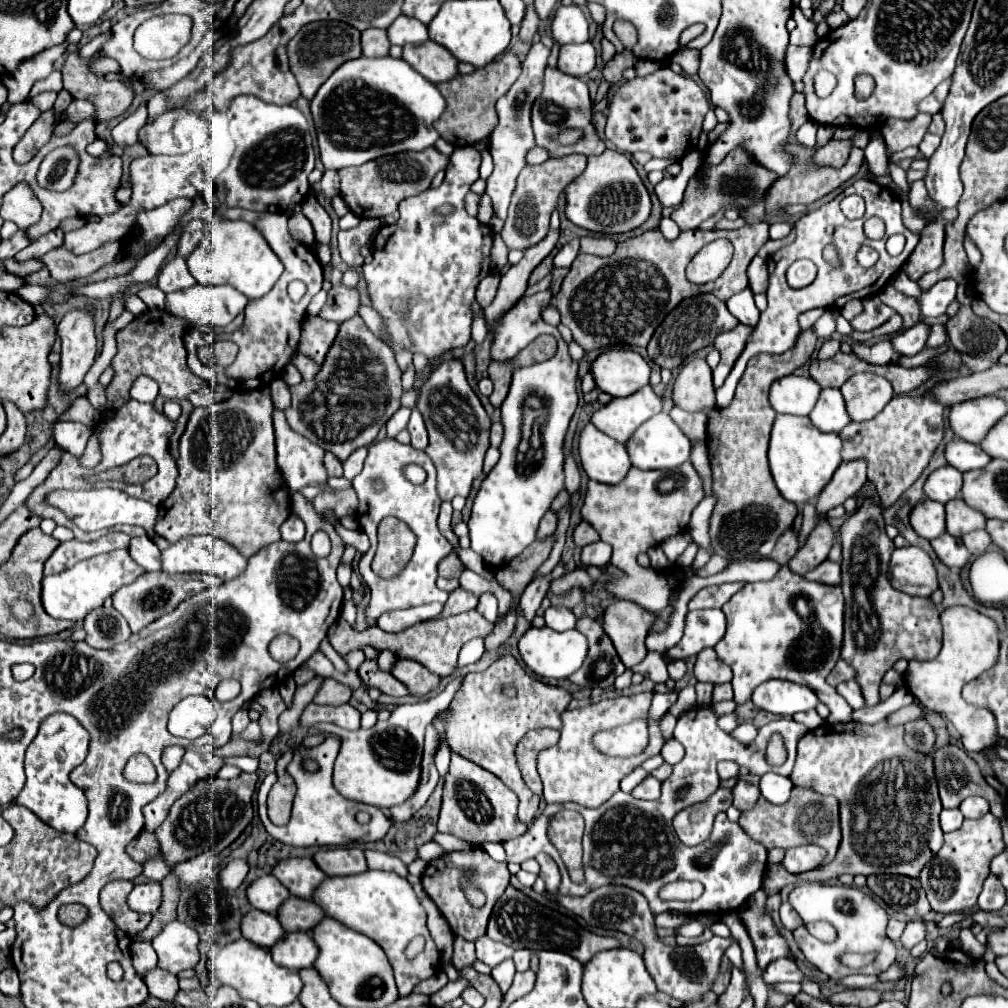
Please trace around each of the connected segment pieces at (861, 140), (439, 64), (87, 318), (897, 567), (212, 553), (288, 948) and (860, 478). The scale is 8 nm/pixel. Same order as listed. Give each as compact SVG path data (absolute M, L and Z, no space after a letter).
M819 126L817 144L813 148L805 148L799 142L789 142L789 146L785 150L787 150L787 154L791 154L793 166L791 166L791 172L787 172L787 176L777 178L775 184L771 184L771 190L767 190L767 196L765 196L767 212L777 212L777 210L783 210L783 208L793 206L793 204L811 204L811 202L819 200L821 196L829 194L831 190L839 188L843 182L847 182L849 178L853 178L859 172L859 168L861 168L861 164L865 160L865 146L869 142L869 134L865 130L859 130L853 136L853 148L851 148L849 160L847 160L847 164L843 168L827 168L827 166L817 166L817 164L811 162L815 150L821 148L823 144L827 144L833 138L833 132L835 132L835 126Z
M433 40L417 46L403 46L401 58L433 84L447 82L457 76L457 58Z
M81 310L65 314L65 318L57 326L57 334L63 340L57 374L59 392L69 394L83 382L97 356L91 314Z
M917 546L897 548L889 562L891 584L911 596L929 598L937 588L937 572L927 552Z
M187 536L169 548L161 550L161 570L167 574L198 573L205 576L207 588L221 586L223 582L233 580L239 576L247 566L247 558L243 558L231 544L225 540L219 540L215 536Z
M291 932L285 934L283 940L275 942L269 948L275 964L283 964L287 968L293 970L301 970L301 968L311 968L319 948L315 946L313 938L307 932Z
M863 460L843 462L835 470L831 484L827 484L827 488L823 488L823 492L819 494L817 512L821 516L825 516L831 508L843 504L849 496L855 496L859 492L859 488L867 482L865 470L867 470L867 464Z

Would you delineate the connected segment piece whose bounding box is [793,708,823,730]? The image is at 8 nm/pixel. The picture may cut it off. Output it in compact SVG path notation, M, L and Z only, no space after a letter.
M813 708L813 710L807 710L807 712L799 712L799 714L795 714L793 718L795 718L797 722L805 724L809 730L819 728L819 726L821 726L821 722L823 722L823 718L817 714L817 710L815 710L815 708Z

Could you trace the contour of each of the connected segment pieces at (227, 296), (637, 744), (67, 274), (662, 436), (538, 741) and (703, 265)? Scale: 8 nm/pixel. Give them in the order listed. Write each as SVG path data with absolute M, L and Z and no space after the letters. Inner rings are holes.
M201 286L167 294L165 310L183 318L189 326L227 326L245 306L247 296L231 286Z
M634 721L623 727L603 730L593 736L595 748L607 756L637 756L641 754L649 744L648 726L645 721ZM635 724L638 724L638 730Z
M109 242L101 248L97 248L95 252L75 256L65 246L59 246L59 248L49 250L43 260L45 260L45 266L49 268L53 280L65 284L65 282L73 282L79 278L87 278L89 274L103 268L105 264L115 262L119 248L121 248L119 242Z
M659 412L645 424L641 424L639 430L633 432L633 436L625 442L627 454L631 458L631 464L639 470L671 470L685 460L689 460L691 442L687 442L687 436L679 430L679 426L669 418L669 414Z
M543 728L543 730L537 730L537 732L527 732L517 748L515 748L515 756L517 756L517 766L523 774L523 780L527 784L527 788L541 796L541 778L537 774L537 754L543 750L543 748L549 748L549 746L555 746L559 740L559 732L557 730L551 730L551 728Z
M721 238L721 240L715 240L715 242L707 244L689 262L687 280L691 280L691 282L703 282L703 280L709 282L709 280L719 278L721 272L731 262L731 256L733 256L733 248L731 248L729 240Z

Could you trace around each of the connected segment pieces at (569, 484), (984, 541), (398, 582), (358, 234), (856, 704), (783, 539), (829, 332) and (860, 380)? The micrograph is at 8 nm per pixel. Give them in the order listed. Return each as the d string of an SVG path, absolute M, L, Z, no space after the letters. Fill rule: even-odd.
M569 456L565 460L565 490L569 492L569 496L573 496L577 488L579 488L579 468L577 468L573 456Z
M985 530L969 532L969 534L967 534L967 536L963 536L961 540L963 540L965 548L967 548L971 554L975 554L975 556L983 554L983 552L987 550L987 546L991 544L991 538L989 538L989 534L987 534Z
M381 440L381 442L369 446L365 468L353 480L353 488L359 496L359 510L357 510L359 526L365 530L365 534L371 540L369 552L363 554L359 560L359 574L363 576L363 580L367 582L367 586L371 590L371 604L369 604L367 616L371 620L377 620L383 612L389 612L389 610L411 608L411 606L419 606L419 604L427 604L427 602L445 602L449 598L449 592L443 592L435 586L437 564L453 548L451 548L449 540L439 532L437 524L441 500L439 500L437 486L435 486L435 466L433 466L431 458L423 450L415 450L411 446L399 444L397 440ZM407 464L417 464L425 472L429 472L427 480L423 484L411 484L403 474L403 468ZM377 478L383 482L381 492L375 492L375 488L373 488L373 480L377 480ZM385 516L395 516L395 518L403 520L417 534L417 546L415 546L415 552L413 552L410 562L393 580L385 580L371 570L371 560L377 550L377 526Z
M363 218L357 228L339 232L339 252L347 266L359 268L363 264L363 256L359 254L359 250L361 246L371 242L371 238L377 234L379 228L381 228L379 218Z
M845 680L843 684L837 684L835 688L837 688L837 692L847 700L847 704L849 704L851 708L857 710L857 708L863 708L863 706L865 706L861 688L859 688L859 684L857 684L855 680Z
M787 530L787 532L783 532L783 536L779 536L773 552L769 554L769 560L775 560L783 566L793 558L795 552L797 552L797 536L793 530Z
M825 310L825 314L815 322L815 330L817 330L821 340L831 338L835 334L835 312L833 310Z
M855 374L839 390L853 422L871 420L895 394L891 382L875 374Z

